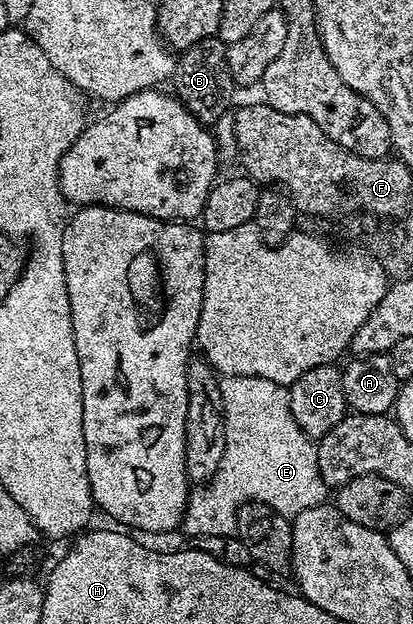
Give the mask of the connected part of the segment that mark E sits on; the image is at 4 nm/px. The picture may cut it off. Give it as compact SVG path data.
M225 376L218 383L218 391L222 397L222 415L224 416L224 456L220 460L220 468L216 468L214 477L209 482L199 485L186 500L186 513L182 515L181 529L186 529L190 538L206 538L211 534L214 538L222 538L225 534L233 535L238 529L238 507L243 502L263 502L268 504L276 512L287 516L299 514L313 506L321 506L327 501L328 488L324 484L318 472L318 448L317 445L302 431L300 424L296 424L296 416L292 416L290 407L290 391L285 386L276 384L272 380L264 380L260 376Z

